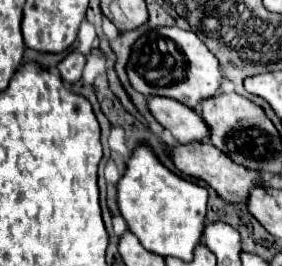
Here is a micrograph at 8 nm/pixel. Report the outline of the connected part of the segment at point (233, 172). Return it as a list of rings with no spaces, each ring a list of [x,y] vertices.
[[[195,143],[195,145],[179,145],[179,147],[171,147],[171,155],[175,161],[175,167],[189,175],[189,177],[197,177],[207,181],[217,195],[227,201],[227,203],[239,203],[245,205],[249,199],[249,193],[255,185],[265,185],[263,177],[257,171],[249,171],[247,167],[241,167],[237,163],[233,163],[223,151],[219,151],[215,145],[211,143]]]

